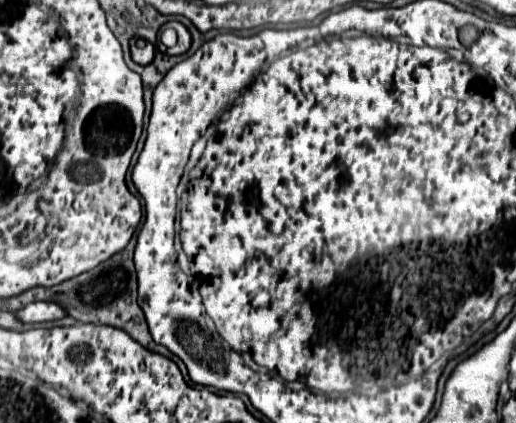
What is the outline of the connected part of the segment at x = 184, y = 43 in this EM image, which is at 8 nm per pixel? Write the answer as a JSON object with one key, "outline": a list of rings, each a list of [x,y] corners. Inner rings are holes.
{"outline":[[[168,21],[166,27],[172,27],[176,31],[178,43],[172,49],[166,49],[164,53],[166,55],[184,55],[190,49],[190,33],[188,33],[188,29],[182,23],[178,23],[178,21]]]}

